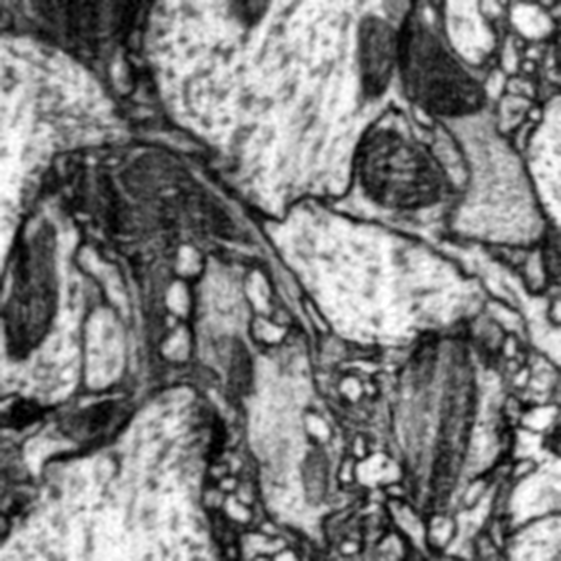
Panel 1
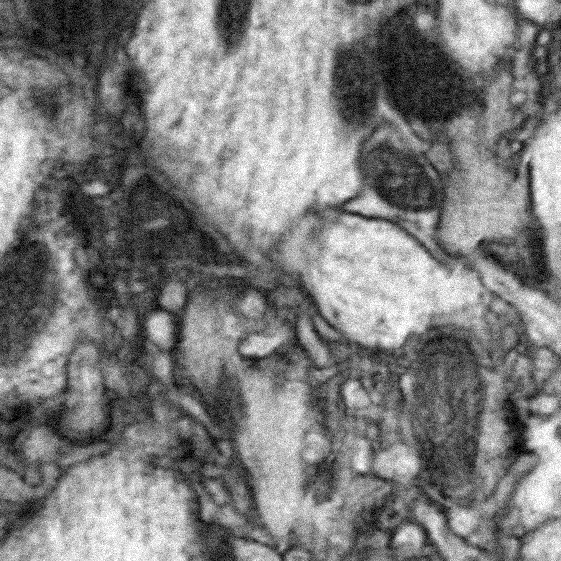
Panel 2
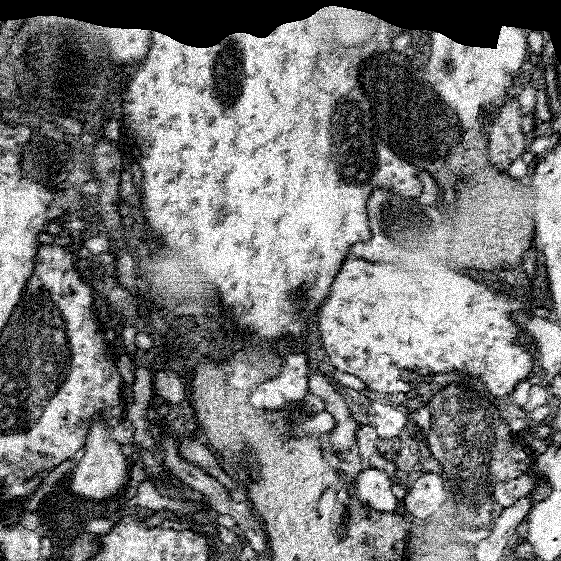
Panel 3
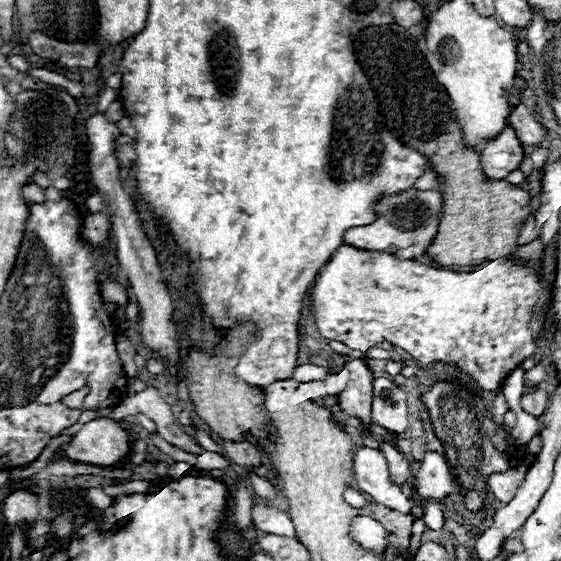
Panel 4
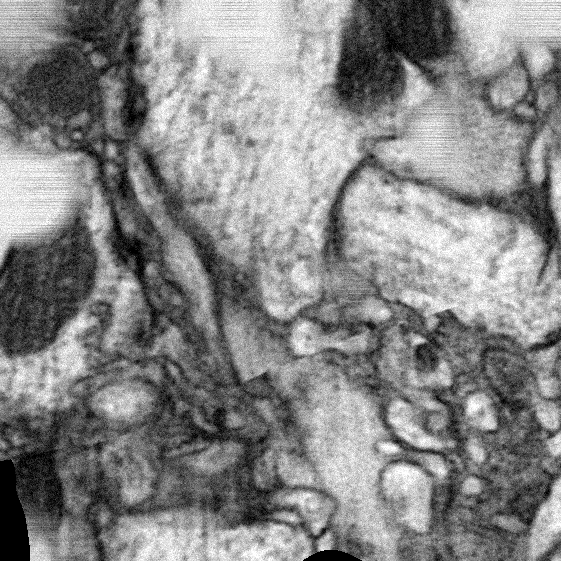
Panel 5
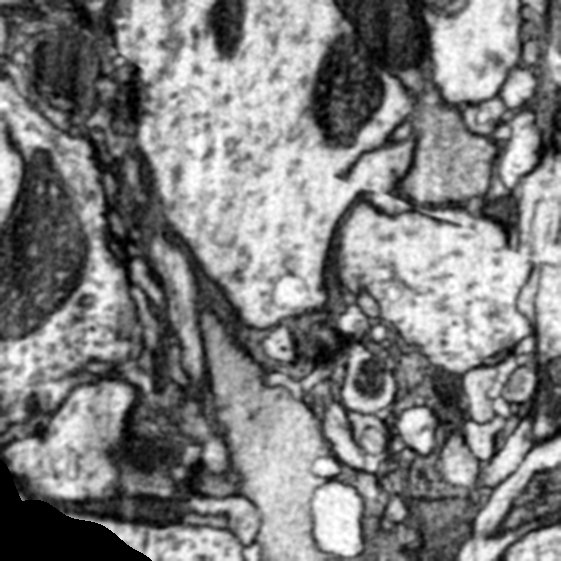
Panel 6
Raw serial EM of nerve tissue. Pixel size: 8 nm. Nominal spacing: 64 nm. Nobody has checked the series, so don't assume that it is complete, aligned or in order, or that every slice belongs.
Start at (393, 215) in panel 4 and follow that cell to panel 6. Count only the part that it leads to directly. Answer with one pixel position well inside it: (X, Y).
(373, 176)

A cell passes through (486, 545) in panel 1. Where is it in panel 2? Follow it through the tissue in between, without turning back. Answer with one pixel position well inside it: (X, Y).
(510, 548)

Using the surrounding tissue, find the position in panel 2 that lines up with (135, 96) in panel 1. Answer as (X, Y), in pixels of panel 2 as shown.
(126, 103)

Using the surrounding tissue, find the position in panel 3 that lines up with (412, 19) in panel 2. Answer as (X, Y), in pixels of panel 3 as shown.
(407, 60)

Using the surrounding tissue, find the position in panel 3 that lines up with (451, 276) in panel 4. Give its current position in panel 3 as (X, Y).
(468, 278)

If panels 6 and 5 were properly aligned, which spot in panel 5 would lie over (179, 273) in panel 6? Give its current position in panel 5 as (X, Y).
(195, 274)

